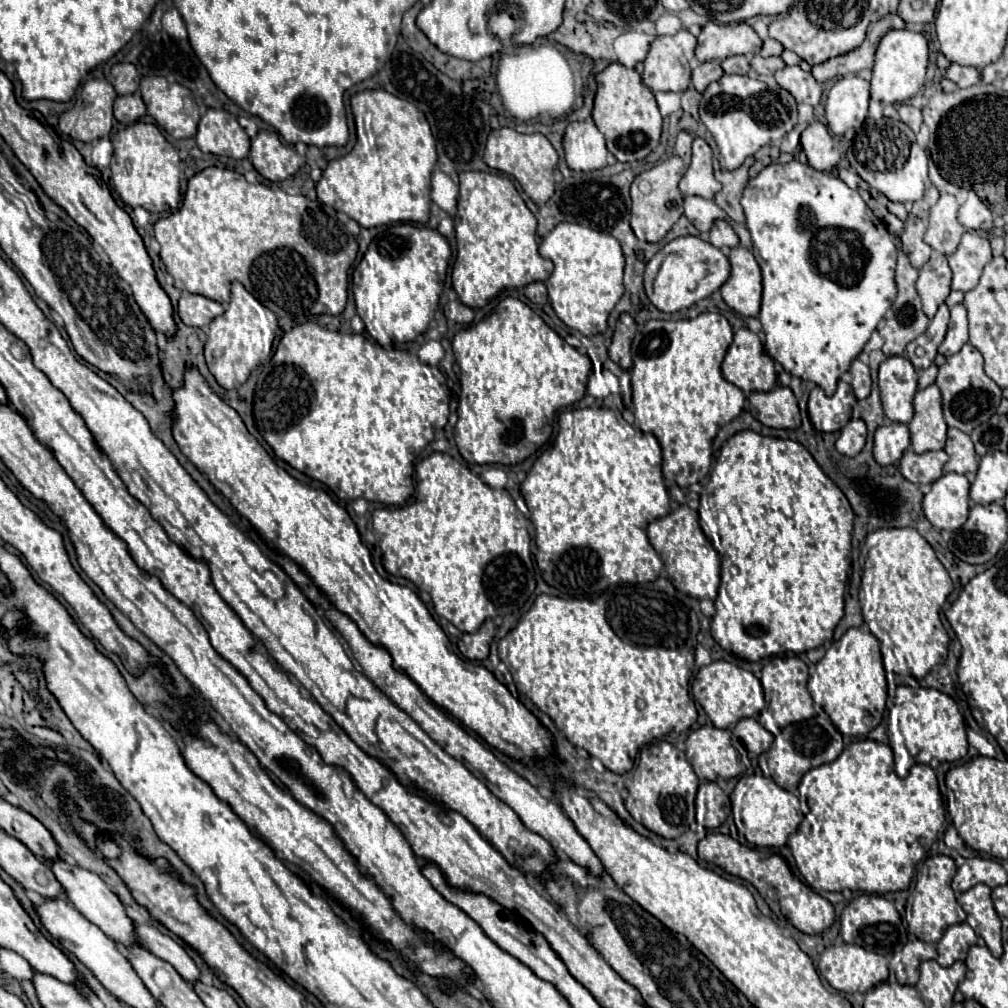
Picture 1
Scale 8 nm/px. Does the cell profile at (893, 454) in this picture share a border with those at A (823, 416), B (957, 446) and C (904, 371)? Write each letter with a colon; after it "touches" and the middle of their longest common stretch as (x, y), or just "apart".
A: apart
B: apart
C: touches (897, 422)

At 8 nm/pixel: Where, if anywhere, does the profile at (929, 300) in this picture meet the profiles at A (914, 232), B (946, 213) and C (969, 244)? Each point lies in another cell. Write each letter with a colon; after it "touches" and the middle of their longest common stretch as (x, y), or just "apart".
A: touches (927, 261)
B: touches (941, 253)
C: touches (951, 273)

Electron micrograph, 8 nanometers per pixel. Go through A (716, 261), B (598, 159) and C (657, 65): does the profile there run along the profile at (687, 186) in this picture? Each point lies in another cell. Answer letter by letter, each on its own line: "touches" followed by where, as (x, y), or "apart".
A: apart
B: apart
C: apart

